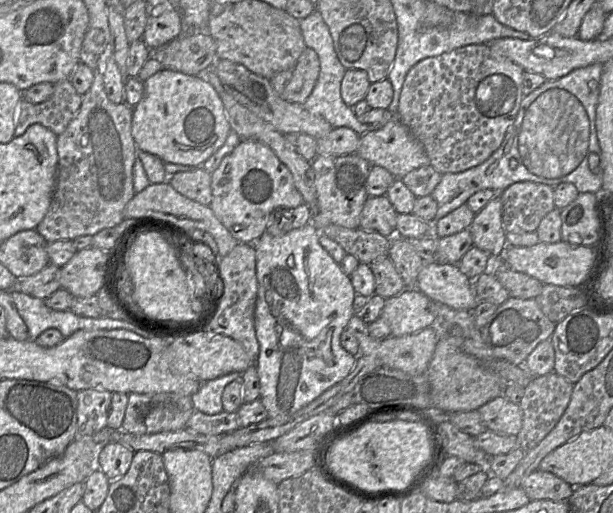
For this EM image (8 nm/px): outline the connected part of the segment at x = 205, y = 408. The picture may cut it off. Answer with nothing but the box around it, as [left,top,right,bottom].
[191,372,242,415]

